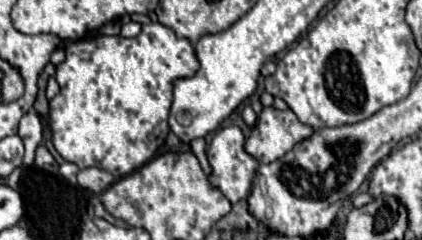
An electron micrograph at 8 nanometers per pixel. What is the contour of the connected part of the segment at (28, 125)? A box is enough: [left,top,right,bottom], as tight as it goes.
[19,111,43,169]

